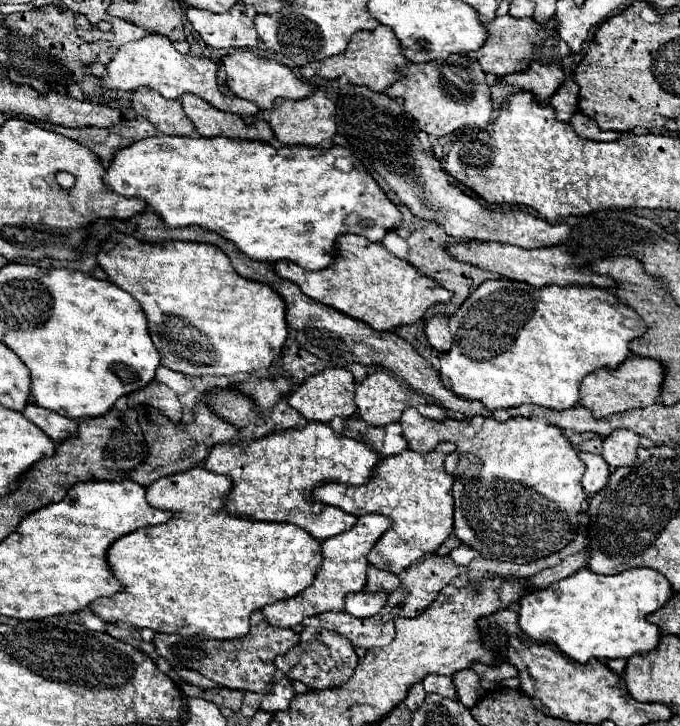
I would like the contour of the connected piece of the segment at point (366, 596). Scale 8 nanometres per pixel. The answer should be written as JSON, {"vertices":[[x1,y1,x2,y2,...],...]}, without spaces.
{"vertices":[[352,592,346,596,346,612,356,618,374,616,386,602,386,592]]}

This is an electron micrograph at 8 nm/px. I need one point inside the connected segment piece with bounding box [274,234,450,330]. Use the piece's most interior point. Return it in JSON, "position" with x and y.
{"position":[365,281]}

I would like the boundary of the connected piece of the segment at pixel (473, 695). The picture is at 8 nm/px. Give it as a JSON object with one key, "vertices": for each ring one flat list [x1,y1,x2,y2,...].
{"vertices":[[458,670,454,674,454,688,456,688,456,694,458,694,458,700,466,706,466,708,472,708,482,692,480,692,480,678,472,672,472,670]]}

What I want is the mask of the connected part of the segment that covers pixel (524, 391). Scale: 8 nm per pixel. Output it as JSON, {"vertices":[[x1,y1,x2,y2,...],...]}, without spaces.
{"vertices":[[502,278,502,280,486,280,482,282,464,302,462,306,458,308,458,312,454,316,450,316,450,324,456,324,456,338,454,338,454,344,450,350,446,352,440,352,438,354,438,360,440,360,440,378,442,378,442,384,466,398,466,400,478,400,482,402,488,410,500,410,500,408,516,408,516,406,522,406,522,404,538,404,538,406,544,406,544,408,552,408,552,410,566,410,566,408,572,408,576,402,578,402,578,386,582,382,582,378,602,366,608,366,608,368,616,368,620,362,624,362,630,354,628,346,634,338,642,336,644,334,644,320,638,318,638,314,632,310,632,308,626,308,622,306,616,296,610,292,610,290,604,290,604,288,596,288,596,286,544,286,544,288,532,288,530,284,526,282,514,282,514,280,508,280,508,278]]}

